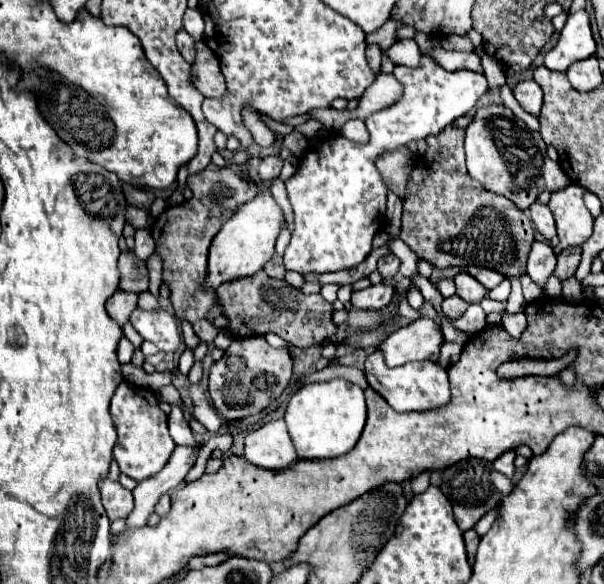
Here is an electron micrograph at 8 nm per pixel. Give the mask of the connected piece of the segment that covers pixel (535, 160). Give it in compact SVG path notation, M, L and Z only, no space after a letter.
M485 106L483 114L477 110L473 122L467 126L465 152L469 176L483 184L485 190L515 202L519 210L527 210L541 192L561 190L571 182L559 162L547 156L547 146L539 132L529 130L525 122L515 118L515 114L505 106Z

